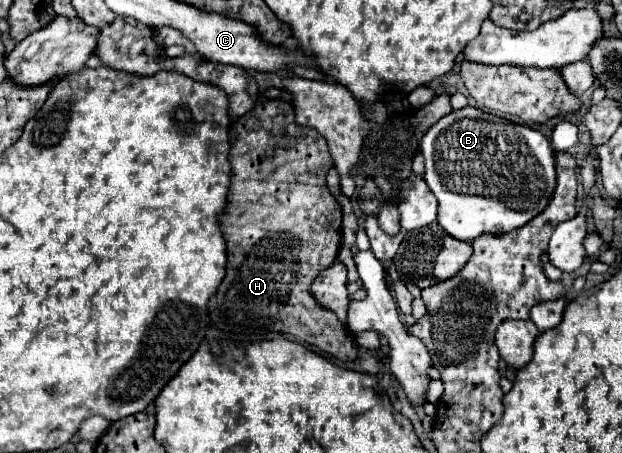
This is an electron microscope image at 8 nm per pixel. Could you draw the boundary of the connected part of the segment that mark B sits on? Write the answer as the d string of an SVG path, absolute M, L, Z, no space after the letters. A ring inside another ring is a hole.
M466 106L440 118L422 136L420 152L426 164L424 180L440 204L438 224L450 236L464 242L472 242L486 232L504 234L524 226L546 208L556 186L554 150L548 138L538 130L514 124L506 118L490 118L490 114L480 108Z

